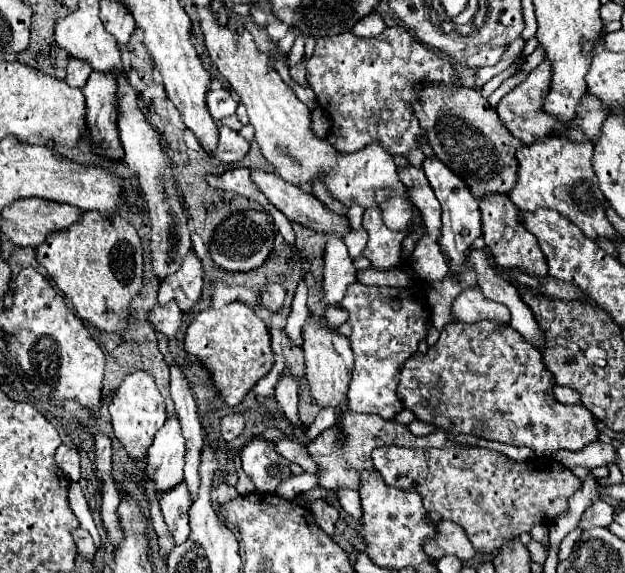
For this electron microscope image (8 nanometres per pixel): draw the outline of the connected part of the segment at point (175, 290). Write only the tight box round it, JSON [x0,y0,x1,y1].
[159,249,205,313]

